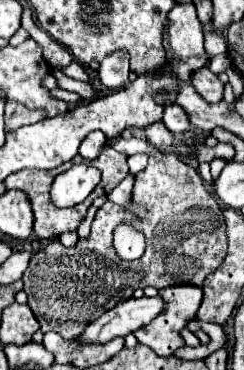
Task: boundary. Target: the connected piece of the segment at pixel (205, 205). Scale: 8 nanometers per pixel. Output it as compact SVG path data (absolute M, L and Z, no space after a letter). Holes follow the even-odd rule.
M164 153L162 161L156 161L154 157L150 157L146 169L136 173L132 201L146 205L146 209L148 209L146 217L140 219L140 217L128 213L126 209L122 209L120 205L106 201L96 211L96 217L92 223L92 233L88 239L80 239L76 247L64 247L58 239L54 239L44 249L40 249L38 253L32 255L22 281L24 281L24 291L28 293L28 305L34 311L36 319L40 321L40 329L44 333L56 331L64 339L74 339L86 329L86 325L90 325L94 319L98 319L110 307L114 307L116 303L120 303L124 299L130 299L134 289L144 289L148 285L154 285L156 289L174 287L174 285L202 287L204 279L222 265L222 259L226 257L226 247L228 247L226 219L222 215L222 207L204 189L202 177L198 175L198 171L194 167L180 161L174 153ZM122 223L132 225L136 231L140 231L146 237L146 251L136 261L122 261L114 253L112 231Z

